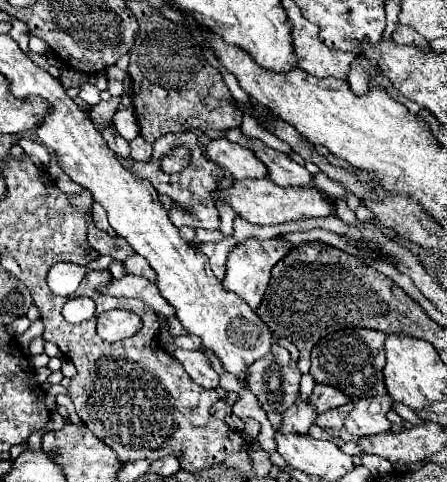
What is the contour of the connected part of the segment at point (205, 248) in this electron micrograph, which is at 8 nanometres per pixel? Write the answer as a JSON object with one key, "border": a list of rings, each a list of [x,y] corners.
{"border":[[[222,239],[220,243],[202,243],[200,247],[196,247],[196,251],[204,253],[208,259],[210,259],[210,267],[214,271],[214,275],[222,281],[224,279],[224,273],[226,273],[226,261],[228,261],[228,255],[232,251],[232,247],[236,247],[238,243],[234,239]]]}

